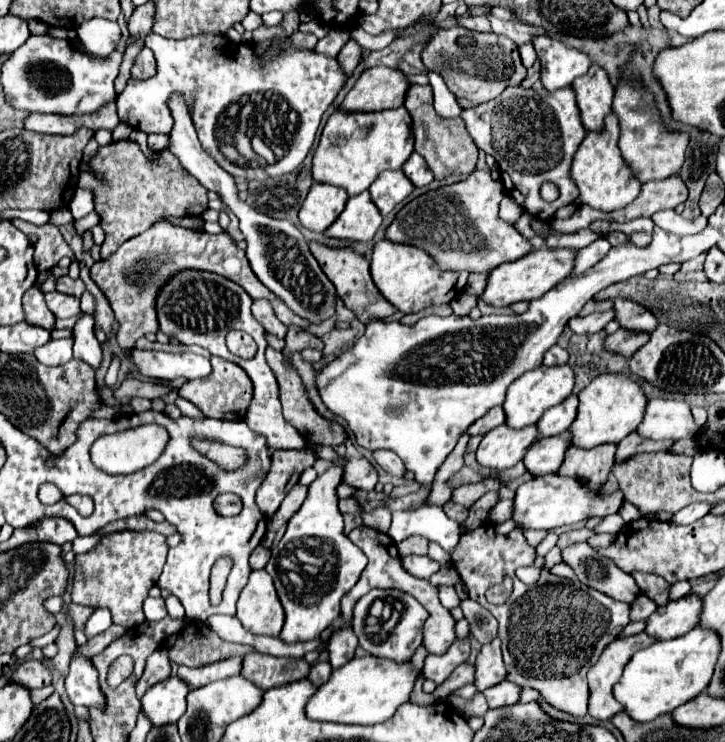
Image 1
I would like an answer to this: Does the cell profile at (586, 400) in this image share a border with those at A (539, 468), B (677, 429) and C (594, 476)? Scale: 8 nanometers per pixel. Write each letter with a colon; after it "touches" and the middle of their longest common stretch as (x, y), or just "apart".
A: touches (570, 437)
B: touches (643, 417)
C: touches (593, 447)

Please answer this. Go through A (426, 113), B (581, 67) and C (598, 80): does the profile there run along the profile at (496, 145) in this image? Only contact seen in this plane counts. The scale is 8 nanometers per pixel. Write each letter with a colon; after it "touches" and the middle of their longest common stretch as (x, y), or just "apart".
A: touches (469, 133)
B: touches (556, 89)
C: touches (578, 109)

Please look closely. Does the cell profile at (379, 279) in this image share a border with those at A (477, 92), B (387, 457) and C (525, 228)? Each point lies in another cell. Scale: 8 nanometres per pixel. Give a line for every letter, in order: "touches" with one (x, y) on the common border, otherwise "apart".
A: apart
B: apart
C: apart

